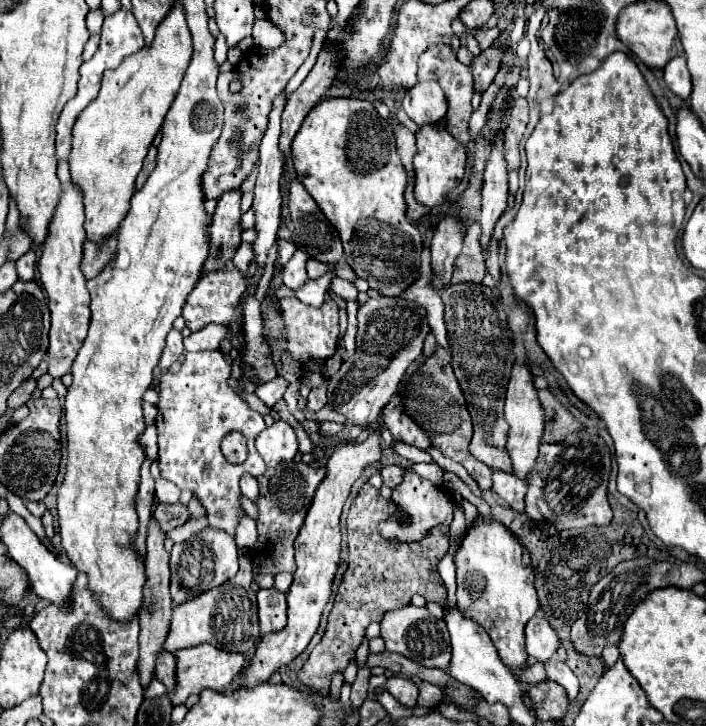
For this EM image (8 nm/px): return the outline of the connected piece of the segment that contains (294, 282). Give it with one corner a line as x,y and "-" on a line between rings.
296,249
292,259
282,269
282,275
284,275
282,279
284,279
286,287
298,289
298,287
304,285
304,281
308,279
308,275
306,275
306,261
308,261
308,255
304,251

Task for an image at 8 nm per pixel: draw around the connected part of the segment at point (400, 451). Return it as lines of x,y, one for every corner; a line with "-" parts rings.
394,440
393,449
398,455
414,463
430,463
432,461
431,456
426,451
419,450
412,445
405,445
400,441

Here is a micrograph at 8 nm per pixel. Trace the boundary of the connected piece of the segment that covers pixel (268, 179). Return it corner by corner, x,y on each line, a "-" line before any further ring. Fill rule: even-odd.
280,91
280,95
276,95
276,99
272,101
272,111
268,113
268,129
260,143
260,173
258,173
258,181
254,189
254,209
256,209
256,229
258,229
258,237
254,241
256,265
266,263
268,249
276,243
276,231
280,225
280,209
282,209
280,177
282,177
282,167
284,167
284,155
278,149
278,139
280,139
280,121
282,121
280,115
284,111
284,105
286,105
286,93

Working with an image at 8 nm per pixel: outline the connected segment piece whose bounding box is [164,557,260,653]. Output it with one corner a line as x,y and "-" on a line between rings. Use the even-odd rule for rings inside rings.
244,557
240,563
240,571
224,583
224,587
214,587
212,591
204,591
204,595
196,595
196,599
188,599
180,605
174,605
172,627
166,639
166,651
174,653
184,647
194,647
202,643
210,643
222,651
234,653
248,653
256,647
260,637
258,625
258,607
256,607
256,593
250,589
252,585
252,563

